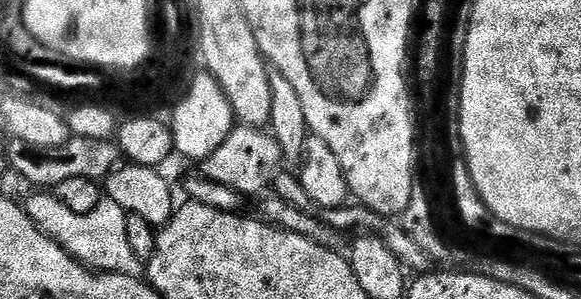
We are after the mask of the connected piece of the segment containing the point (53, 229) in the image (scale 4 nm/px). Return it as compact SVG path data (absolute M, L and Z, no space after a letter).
M35 191L25 201L27 213L46 237L52 237L70 257L101 273L120 273L130 277L142 278L145 262L137 259L133 247L129 244L129 234L125 232L127 212L109 199L101 200L93 211L78 213L69 211L65 203L54 192Z

